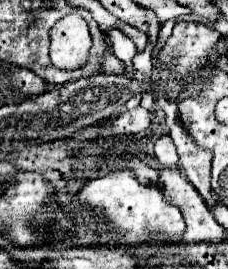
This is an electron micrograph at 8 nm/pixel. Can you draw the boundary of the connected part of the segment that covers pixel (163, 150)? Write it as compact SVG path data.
M162 135L156 145L154 145L154 155L160 161L162 167L174 167L180 169L180 161L178 161L178 153L176 153L176 145L172 143L170 135Z

